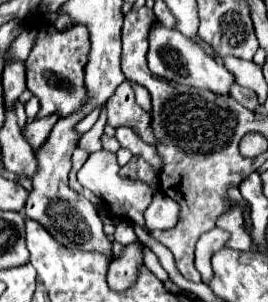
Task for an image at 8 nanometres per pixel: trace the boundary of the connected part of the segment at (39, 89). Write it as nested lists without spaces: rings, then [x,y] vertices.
[[[31,17],[25,25],[29,29],[37,31],[35,45],[29,53],[29,57],[23,61],[27,89],[41,103],[41,111],[37,117],[47,117],[53,113],[57,113],[59,117],[65,117],[65,115],[77,111],[87,97],[85,87],[83,87],[83,67],[87,65],[87,55],[89,55],[87,27],[79,23],[79,25],[65,29],[65,31],[59,31],[53,25],[43,23],[39,17]]]

